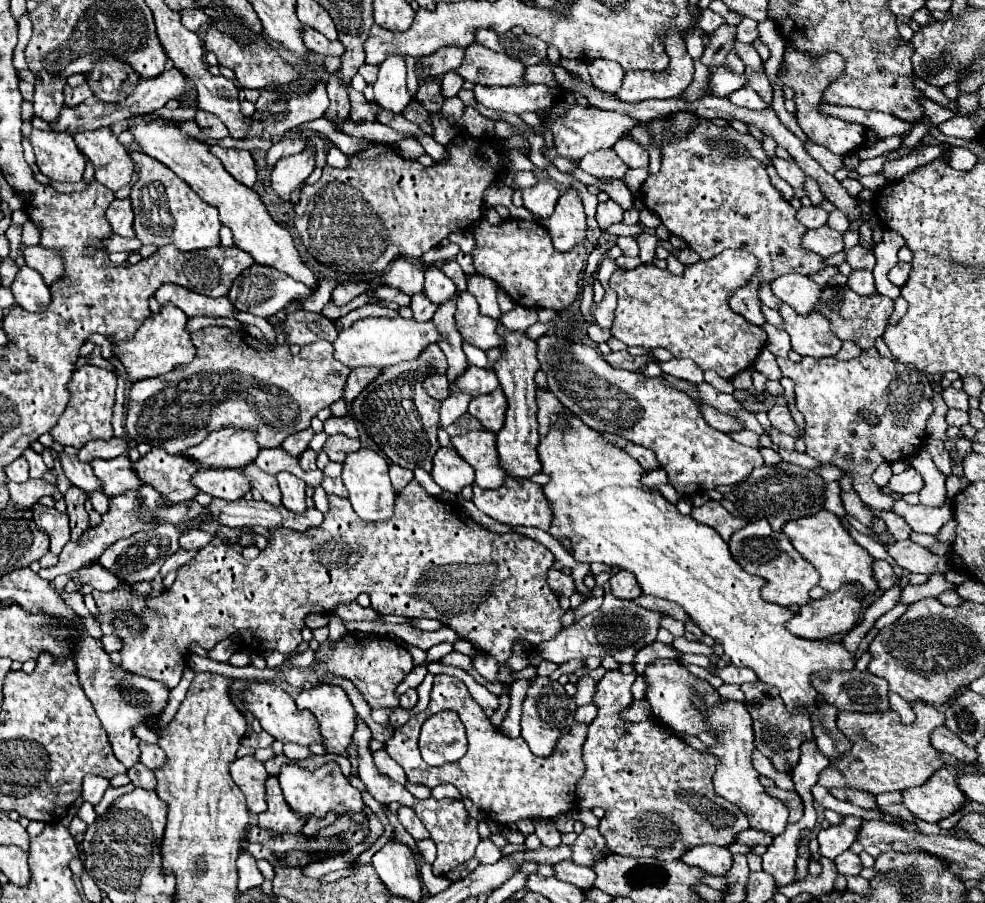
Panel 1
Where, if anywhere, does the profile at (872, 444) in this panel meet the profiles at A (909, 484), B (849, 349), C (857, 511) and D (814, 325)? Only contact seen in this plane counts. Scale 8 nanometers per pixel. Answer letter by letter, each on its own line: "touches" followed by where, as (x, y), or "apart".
A: touches (888, 492)
B: touches (848, 359)
C: touches (855, 490)
D: touches (818, 357)

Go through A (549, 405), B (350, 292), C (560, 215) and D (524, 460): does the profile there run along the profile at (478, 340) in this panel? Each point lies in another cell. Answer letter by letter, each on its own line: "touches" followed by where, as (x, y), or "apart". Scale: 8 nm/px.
A: apart
B: apart
C: apart
D: touches (499, 335)

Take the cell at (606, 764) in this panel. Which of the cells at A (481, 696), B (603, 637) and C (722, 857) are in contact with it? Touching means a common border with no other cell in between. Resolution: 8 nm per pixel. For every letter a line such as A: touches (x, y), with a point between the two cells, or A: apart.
A: apart
B: touches (625, 673)
C: touches (702, 845)

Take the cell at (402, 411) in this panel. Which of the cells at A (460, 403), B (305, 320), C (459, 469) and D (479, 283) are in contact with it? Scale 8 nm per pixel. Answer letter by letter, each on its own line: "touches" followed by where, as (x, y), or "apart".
A: touches (439, 413)
B: apart
C: touches (432, 459)
D: apart

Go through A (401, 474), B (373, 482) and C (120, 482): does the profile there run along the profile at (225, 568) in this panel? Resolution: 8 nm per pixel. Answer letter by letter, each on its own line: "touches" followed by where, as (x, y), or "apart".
A: touches (404, 485)
B: touches (372, 521)
C: apart

